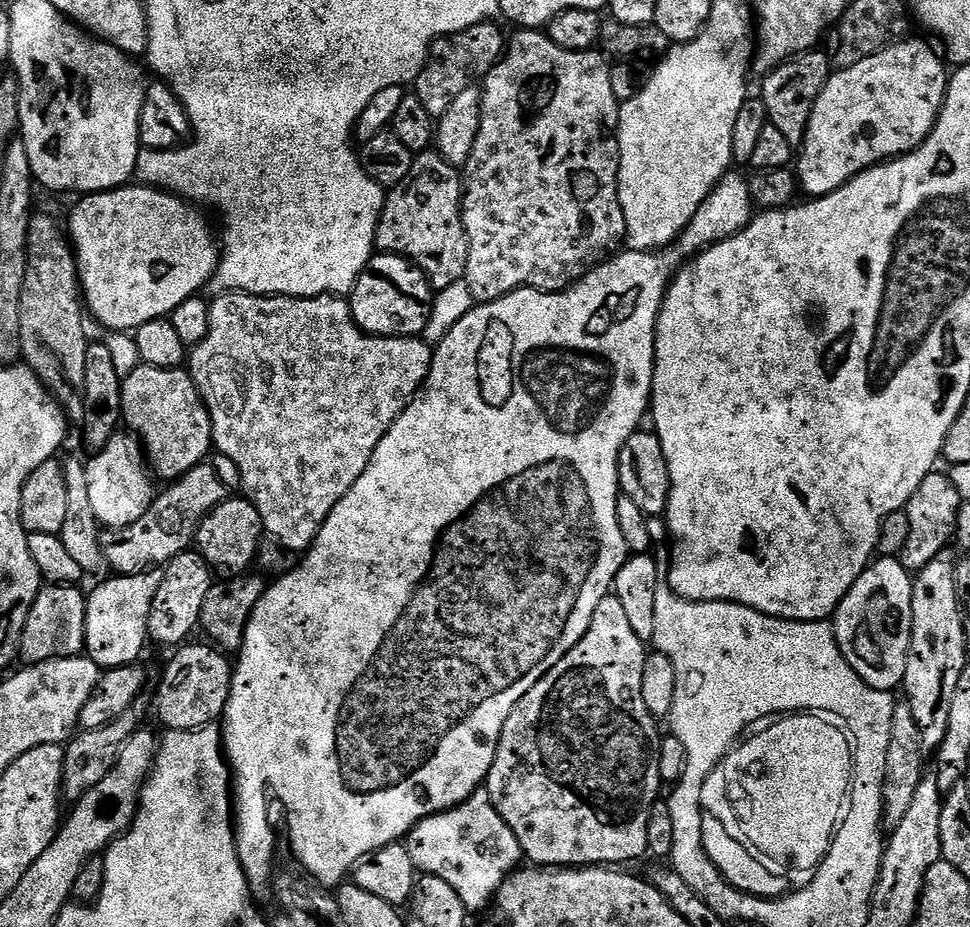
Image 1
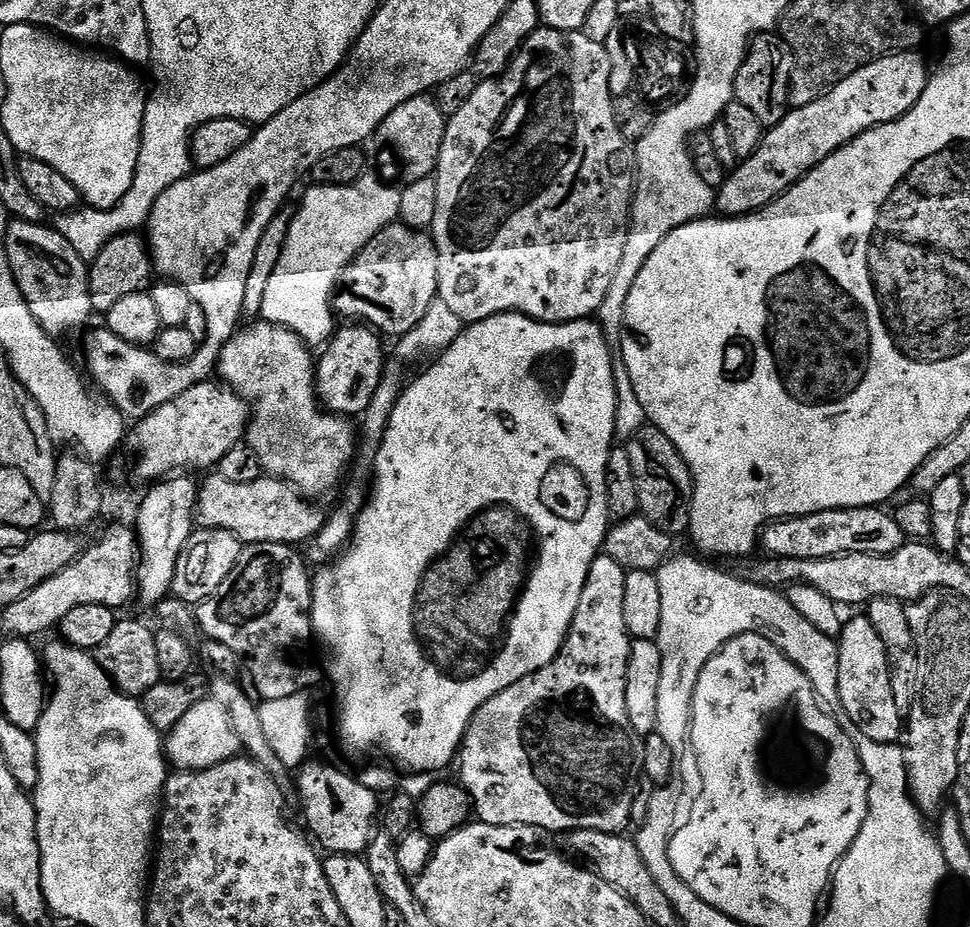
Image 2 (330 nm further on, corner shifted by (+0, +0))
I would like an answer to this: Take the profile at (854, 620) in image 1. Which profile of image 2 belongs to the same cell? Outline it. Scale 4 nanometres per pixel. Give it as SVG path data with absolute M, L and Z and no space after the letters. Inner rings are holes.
M860 614L841 627L838 647L838 691L844 715L866 738L879 744L897 743L902 736L902 714L890 686L892 671L888 668L886 646L867 615Z

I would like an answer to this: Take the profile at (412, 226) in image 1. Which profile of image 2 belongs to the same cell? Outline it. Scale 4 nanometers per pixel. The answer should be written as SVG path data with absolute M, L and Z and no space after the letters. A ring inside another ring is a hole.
M393 222L374 234L374 238L370 238L370 242L344 267L332 298L332 311L341 321L367 325L385 337L399 338L422 322L426 310L430 310L437 299L435 240L427 231Z

